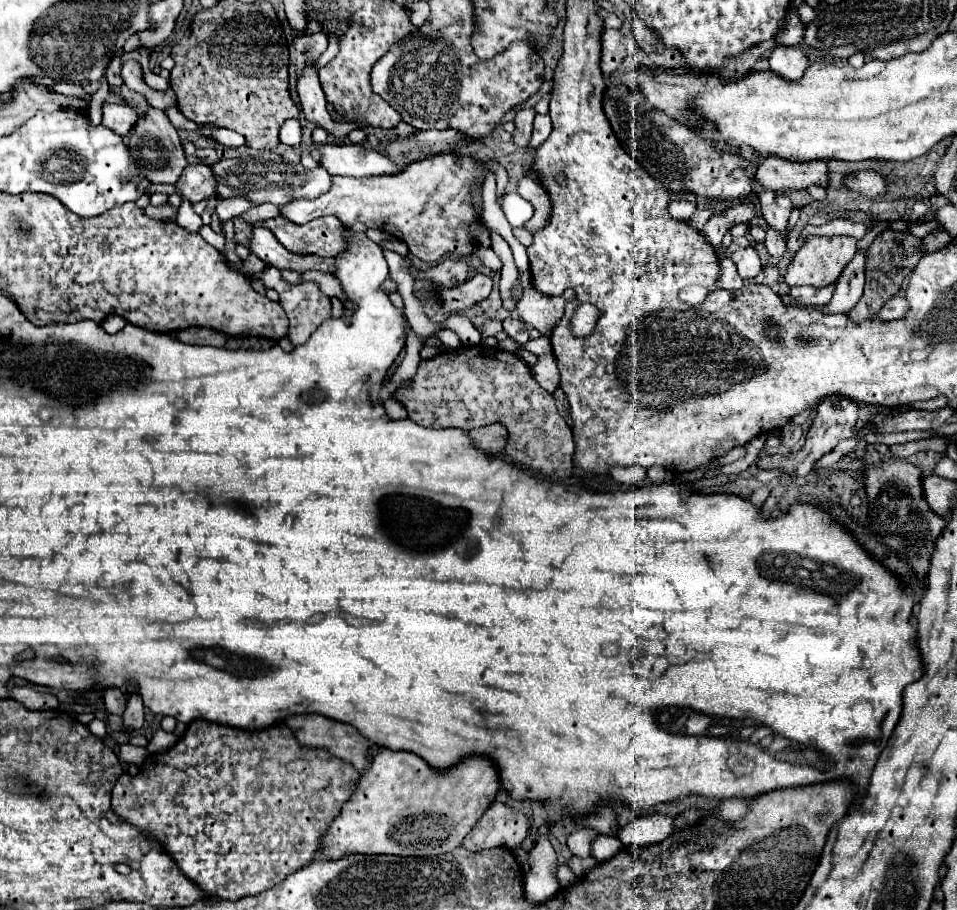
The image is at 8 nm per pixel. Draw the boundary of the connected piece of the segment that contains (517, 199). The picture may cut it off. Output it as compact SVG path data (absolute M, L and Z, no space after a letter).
M505 192L503 196L499 196L499 206L507 218L507 222L513 228L523 228L523 224L527 220L531 220L533 216L533 206L531 202L527 202L523 196L519 196L517 192Z

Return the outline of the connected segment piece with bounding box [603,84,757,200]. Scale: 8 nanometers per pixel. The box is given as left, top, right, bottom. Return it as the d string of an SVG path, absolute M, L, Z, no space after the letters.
M609 84L603 92L603 112L627 154L663 182L671 192L697 192L705 198L743 198L751 192L751 176L757 162L735 156L701 140L685 124L669 118L663 110L647 102L643 94L635 94L627 84Z

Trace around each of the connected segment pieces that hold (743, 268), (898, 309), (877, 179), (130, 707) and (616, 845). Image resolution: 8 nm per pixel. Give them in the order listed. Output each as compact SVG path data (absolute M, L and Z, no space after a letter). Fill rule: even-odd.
M747 246L747 248L739 248L737 252L731 254L731 260L737 264L737 270L739 270L739 276L743 280L753 280L757 274L761 274L763 270L763 264L761 264L761 258L759 254Z
M893 296L891 300L887 300L887 304L879 310L879 318L881 320L897 320L903 318L909 312L909 302L903 296Z
M859 170L845 184L849 190L859 190L861 194L865 194L869 198L875 198L885 192L885 180L875 170Z
M137 692L129 696L127 708L123 712L123 728L141 728L143 726L143 700Z
M601 834L597 836L597 840L593 844L593 858L603 862L603 860L609 860L611 856L615 856L623 848L623 844L617 837Z

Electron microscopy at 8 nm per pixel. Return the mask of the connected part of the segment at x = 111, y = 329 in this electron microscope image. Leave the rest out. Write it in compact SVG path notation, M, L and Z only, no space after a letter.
M107 316L107 320L103 320L103 322L101 322L103 330L105 330L105 332L109 332L109 334L119 332L125 324L127 324L127 322L125 322L123 318L119 318L119 316Z

